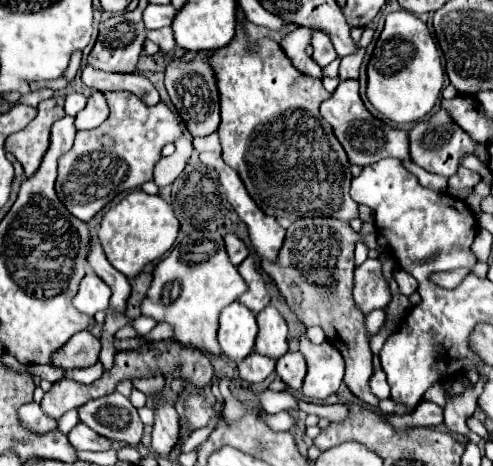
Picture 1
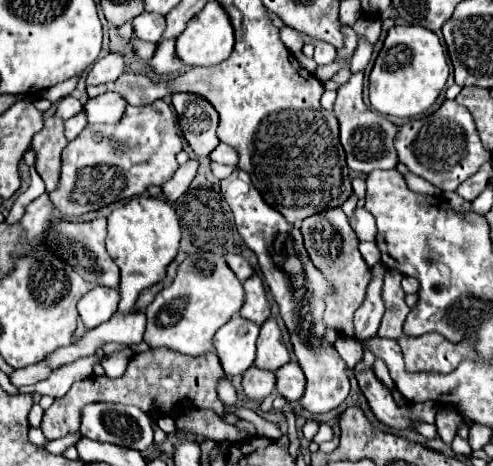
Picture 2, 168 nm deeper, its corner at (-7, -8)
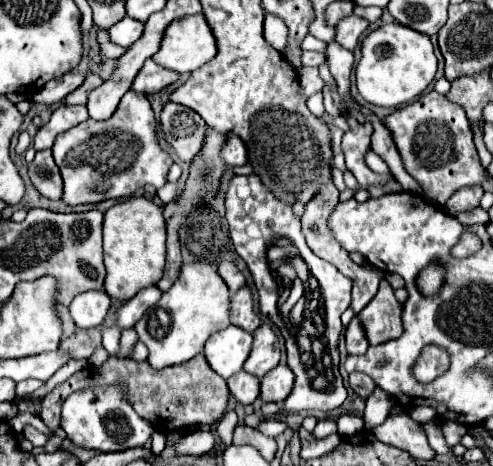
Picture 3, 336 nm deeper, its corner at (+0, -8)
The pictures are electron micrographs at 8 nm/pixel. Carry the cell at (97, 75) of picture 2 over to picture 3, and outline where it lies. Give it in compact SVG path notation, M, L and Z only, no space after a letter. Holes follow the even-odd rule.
M70 72L68 76L60 76L60 80L50 80L48 84L44 84L44 88L40 92L36 92L36 96L32 96L32 102L44 104L44 106L54 106L54 104L62 102L64 96L74 92L82 82L84 82L82 74Z

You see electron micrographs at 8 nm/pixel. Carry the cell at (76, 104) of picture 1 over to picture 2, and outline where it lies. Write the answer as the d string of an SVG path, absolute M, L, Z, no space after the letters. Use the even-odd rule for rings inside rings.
M67 96L67 98L63 98L63 100L59 102L57 114L59 114L63 120L69 120L69 118L77 116L79 112L83 112L83 104L81 104L77 98L73 98L73 96Z

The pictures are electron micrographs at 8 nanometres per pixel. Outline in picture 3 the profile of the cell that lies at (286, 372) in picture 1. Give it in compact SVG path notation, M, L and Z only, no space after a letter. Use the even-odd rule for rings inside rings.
M278 364L260 380L262 402L282 402L294 384L294 374L286 364Z

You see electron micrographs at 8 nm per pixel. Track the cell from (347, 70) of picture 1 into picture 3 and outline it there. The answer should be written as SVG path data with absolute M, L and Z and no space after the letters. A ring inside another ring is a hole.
M356 14L346 16L344 20L340 20L340 24L336 26L336 42L348 50L354 50L362 32L368 28L368 20L360 18Z

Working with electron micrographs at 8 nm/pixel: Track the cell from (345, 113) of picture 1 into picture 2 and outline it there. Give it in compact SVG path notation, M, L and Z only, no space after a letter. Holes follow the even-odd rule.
M363 72L351 74L349 82L337 90L337 100L333 112L341 126L341 144L347 154L347 166L355 172L369 174L377 168L395 168L399 164L395 152L395 136L399 132L397 124L389 122L385 116L371 112L363 102Z

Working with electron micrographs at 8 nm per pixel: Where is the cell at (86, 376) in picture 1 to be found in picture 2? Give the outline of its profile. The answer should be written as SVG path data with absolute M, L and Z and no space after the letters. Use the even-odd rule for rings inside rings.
M127 348L127 350L115 352L111 358L103 360L105 376L107 376L107 378L119 378L119 376L123 376L123 372L125 372L127 362L129 362L131 356L133 356L133 352L131 352L131 348Z

